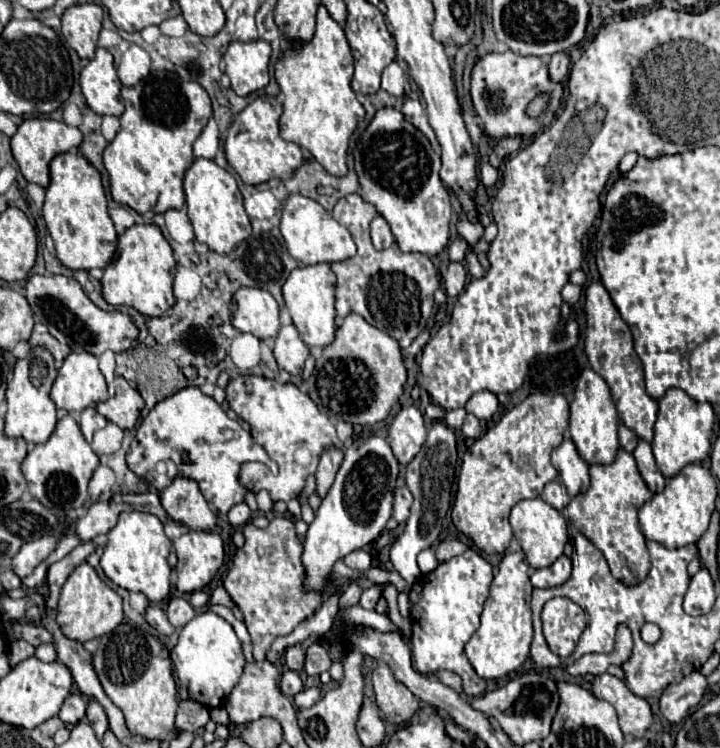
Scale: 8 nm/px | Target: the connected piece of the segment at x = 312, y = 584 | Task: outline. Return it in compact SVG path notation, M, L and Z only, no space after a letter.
M379 436L357 438L347 450L345 460L337 472L333 486L315 512L315 520L309 524L303 550L305 578L303 588L307 592L319 592L323 596L335 590L333 564L345 558L349 552L375 542L385 530L393 510L393 490L399 474L399 462L391 452L387 440Z

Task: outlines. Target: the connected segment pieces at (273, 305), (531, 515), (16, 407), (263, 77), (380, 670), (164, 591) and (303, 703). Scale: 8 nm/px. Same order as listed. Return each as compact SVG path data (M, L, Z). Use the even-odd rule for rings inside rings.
M239 288L235 292L233 326L259 340L275 338L279 330L279 306L275 298L261 288Z
M531 498L531 500L517 502L511 510L509 522L511 522L511 528L513 528L513 536L521 544L521 550L525 552L527 562L533 568L551 566L563 554L563 546L567 542L567 520L561 516L559 510L555 510L545 500Z
M32 348L29 358L17 360L15 364L15 376L7 386L7 414L5 414L5 434L7 438L23 438L27 444L43 444L55 430L57 422L57 408L49 396L53 380L57 377L58 370L55 367L53 356L44 348ZM33 358L41 359L48 369L47 378L41 386L33 386L29 380L29 366Z
M265 40L255 42L229 42L223 62L225 74L237 96L247 96L269 82L269 56L271 46Z
M379 664L373 670L373 688L377 706L391 724L405 724L419 710L419 700L395 680L395 674L387 664Z
M123 512L115 528L109 530L107 538L109 542L101 556L105 576L129 592L145 594L151 604L159 604L163 598L167 598L171 588L171 566L167 562L171 540L165 536L161 520L147 512Z
M313 686L313 688L303 688L303 690L295 696L295 704L297 704L299 708L309 708L309 706L313 706L319 698L321 698L321 688L317 688L317 686Z

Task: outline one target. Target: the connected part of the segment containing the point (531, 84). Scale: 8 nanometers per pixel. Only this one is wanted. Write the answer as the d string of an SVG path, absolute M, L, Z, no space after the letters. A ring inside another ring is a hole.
M511 50L503 54L485 54L479 56L471 70L471 98L477 118L481 120L481 130L487 138L505 138L505 136L533 136L539 130L547 128L557 116L563 100L563 82L551 82L547 62L539 56L521 56ZM539 92L555 94L555 102L549 102L549 110L541 118L529 118L525 114L527 104Z

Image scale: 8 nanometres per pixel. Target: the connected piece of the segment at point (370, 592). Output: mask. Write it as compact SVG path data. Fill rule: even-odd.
M371 586L371 588L367 588L367 590L361 594L361 598L359 598L359 606L365 608L365 610L373 610L375 604L377 604L377 600L381 598L381 592L383 592L381 586Z

